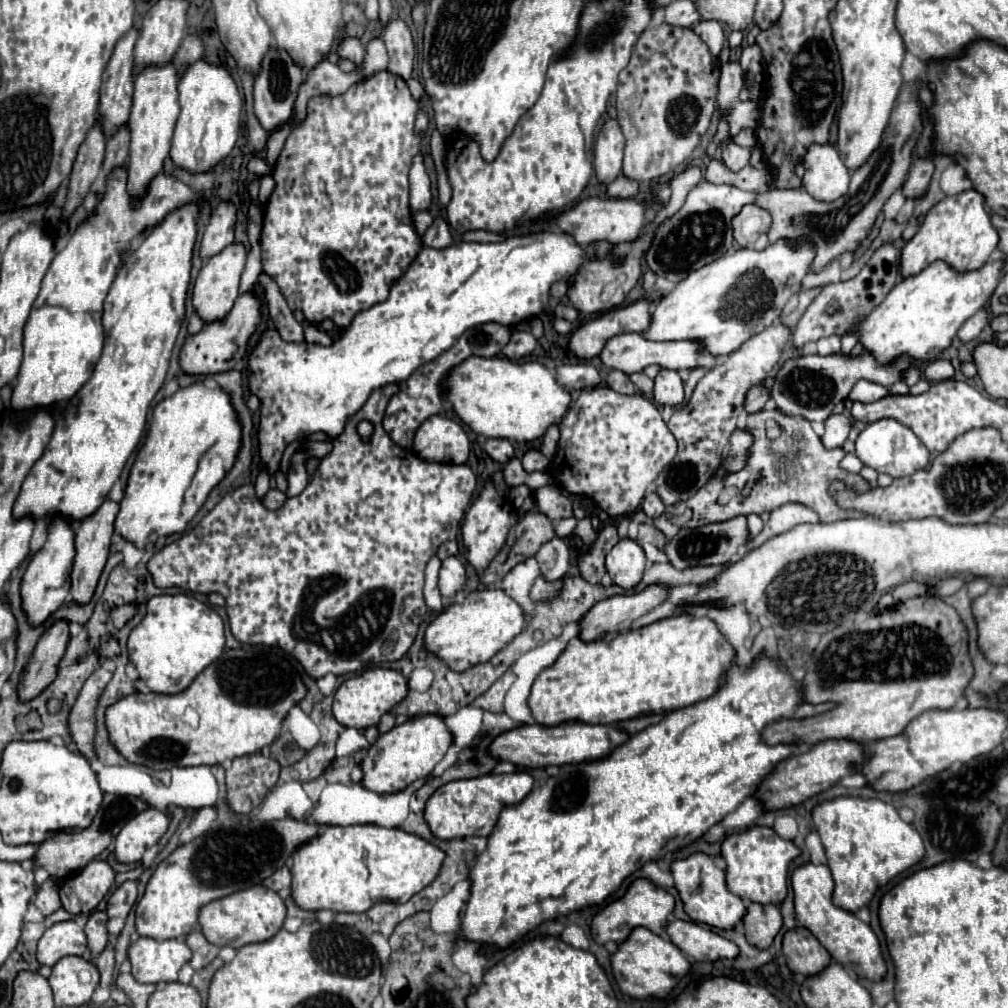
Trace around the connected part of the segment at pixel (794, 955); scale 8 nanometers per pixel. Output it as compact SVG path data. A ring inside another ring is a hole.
M794 928L792 932L786 932L782 952L788 968L802 976L820 974L832 960L828 950L806 928Z

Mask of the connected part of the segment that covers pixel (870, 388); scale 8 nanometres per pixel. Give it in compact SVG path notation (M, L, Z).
M858 380L850 392L852 402L876 402L878 398L884 398L888 394L888 388L878 386L870 380Z

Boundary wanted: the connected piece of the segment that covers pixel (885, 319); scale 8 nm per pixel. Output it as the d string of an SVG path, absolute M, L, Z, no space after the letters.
M994 260L970 274L958 274L944 262L932 262L920 274L900 280L886 300L860 320L858 342L878 364L892 364L900 356L908 356L918 364L938 358L938 354L952 344L960 326L986 306L998 284L1000 268L1002 260Z

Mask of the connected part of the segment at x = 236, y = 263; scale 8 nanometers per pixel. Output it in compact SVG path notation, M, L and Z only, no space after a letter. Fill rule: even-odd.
M230 244L220 254L212 256L202 266L202 270L196 278L196 284L192 288L192 306L194 306L194 310L202 322L210 324L210 322L222 320L230 312L234 300L238 298L238 284L240 284L240 274L244 270L244 262L246 262L244 246L242 244Z

